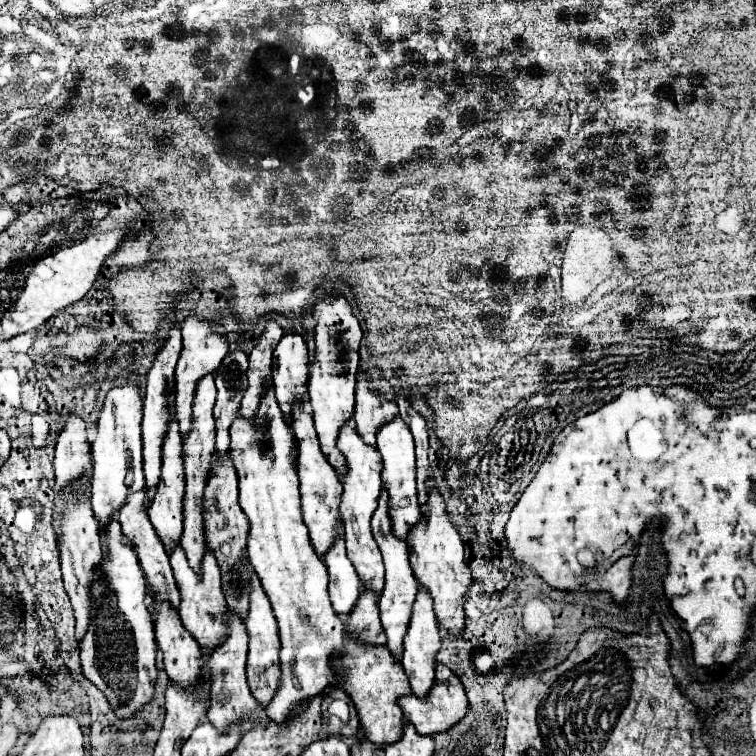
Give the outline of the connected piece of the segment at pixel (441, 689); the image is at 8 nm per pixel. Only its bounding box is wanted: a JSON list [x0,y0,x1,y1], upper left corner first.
[399,663,469,735]

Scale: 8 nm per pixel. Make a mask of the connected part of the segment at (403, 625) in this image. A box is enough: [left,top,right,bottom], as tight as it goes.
[371,493,417,661]

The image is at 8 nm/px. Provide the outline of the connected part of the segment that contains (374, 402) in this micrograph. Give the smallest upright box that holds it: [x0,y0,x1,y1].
[355,373,397,447]

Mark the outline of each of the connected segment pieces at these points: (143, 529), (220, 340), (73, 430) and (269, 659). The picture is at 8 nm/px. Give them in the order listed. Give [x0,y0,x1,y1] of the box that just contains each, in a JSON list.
[[119,489,181,611],[175,315,229,439],[55,415,91,493],[247,571,281,707]]

